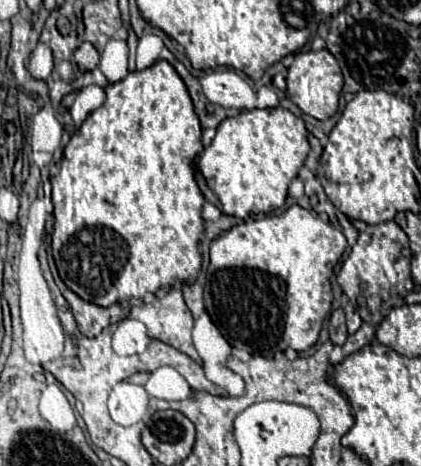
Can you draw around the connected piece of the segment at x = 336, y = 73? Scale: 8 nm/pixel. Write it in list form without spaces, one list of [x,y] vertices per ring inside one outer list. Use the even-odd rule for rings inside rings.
[[[328,49],[320,51],[300,51],[294,55],[294,63],[288,69],[286,75],[286,95],[290,101],[294,101],[306,115],[312,115],[314,119],[328,119],[338,111],[338,99],[342,91],[342,71],[338,61],[332,57]]]

